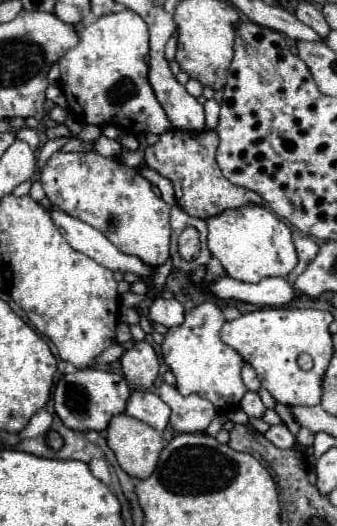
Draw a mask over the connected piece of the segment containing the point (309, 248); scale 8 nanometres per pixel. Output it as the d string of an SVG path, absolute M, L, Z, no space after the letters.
M301 236L301 238L295 238L295 248L297 248L297 256L299 256L299 264L295 266L295 270L287 276L289 282L295 282L299 274L303 274L309 266L309 262L313 262L313 258L317 256L319 252L319 244L309 238L309 236Z

